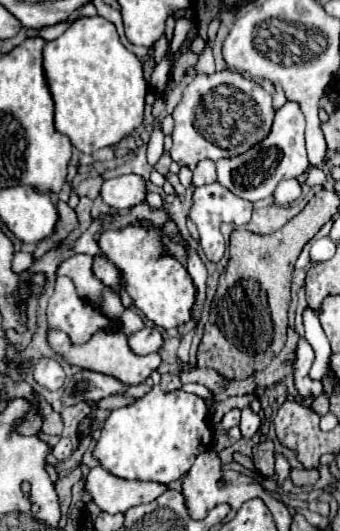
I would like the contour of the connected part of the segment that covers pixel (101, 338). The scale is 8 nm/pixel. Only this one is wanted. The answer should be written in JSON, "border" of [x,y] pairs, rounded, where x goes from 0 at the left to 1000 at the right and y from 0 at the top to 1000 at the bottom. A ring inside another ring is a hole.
{"border":[[[138,620],[138,642],[144,642],[144,653],[179,669],[197,684],[209,687],[226,687],[238,695],[262,695],[262,699],[285,699],[285,702],[309,702],[309,706],[332,706],[344,710],[350,718],[362,718],[368,725],[409,725],[421,721],[438,702],[450,695],[462,695],[474,687],[474,672],[468,665],[444,665],[444,669],[397,669],[385,657],[379,657],[379,646],[374,646],[374,635],[356,627],[356,623],[303,623],[291,620],[285,627],[274,627],[274,635],[256,642],[256,646],[238,646],[238,650],[215,650],[215,642],[203,642],[203,631],[174,623],[174,620]]]}

